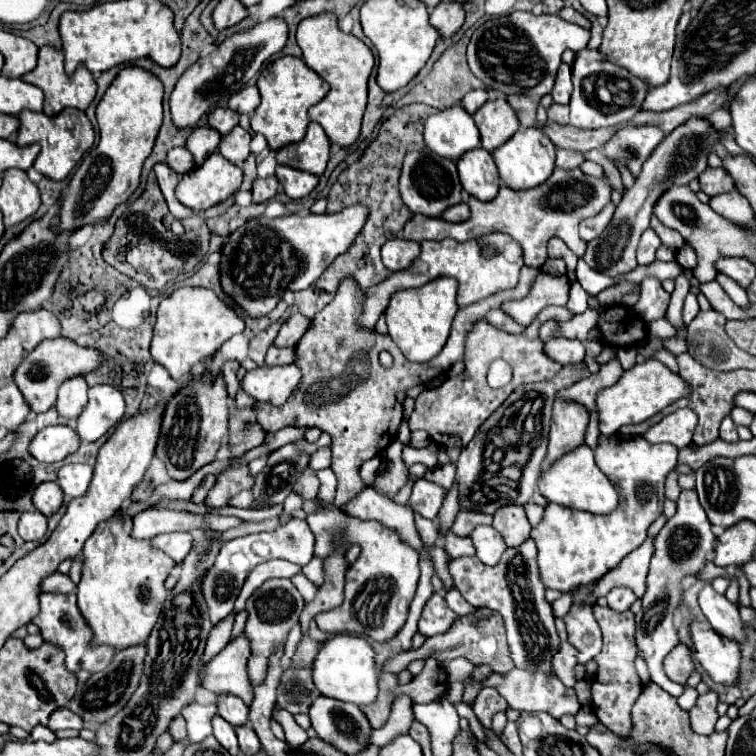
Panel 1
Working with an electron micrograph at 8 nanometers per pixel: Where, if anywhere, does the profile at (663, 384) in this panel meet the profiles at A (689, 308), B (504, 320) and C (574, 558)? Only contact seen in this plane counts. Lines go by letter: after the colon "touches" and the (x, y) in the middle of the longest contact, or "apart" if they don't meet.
A: apart
B: apart
C: touches (609, 435)

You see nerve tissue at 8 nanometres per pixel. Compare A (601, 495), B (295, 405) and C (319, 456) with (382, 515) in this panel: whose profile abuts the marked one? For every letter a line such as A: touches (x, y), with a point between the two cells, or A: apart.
A: apart
B: touches (355, 496)
C: apart

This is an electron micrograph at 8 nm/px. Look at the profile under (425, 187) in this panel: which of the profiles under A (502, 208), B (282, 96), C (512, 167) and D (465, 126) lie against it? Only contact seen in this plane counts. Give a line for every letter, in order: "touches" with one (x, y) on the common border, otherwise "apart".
A: touches (426, 215)
B: apart
C: apart
D: touches (439, 155)

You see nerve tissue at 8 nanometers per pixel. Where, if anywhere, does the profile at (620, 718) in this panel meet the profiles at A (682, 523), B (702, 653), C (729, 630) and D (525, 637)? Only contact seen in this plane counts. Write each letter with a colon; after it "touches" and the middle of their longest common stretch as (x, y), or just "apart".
A: touches (634, 635)
B: apart
C: apart
D: apart

